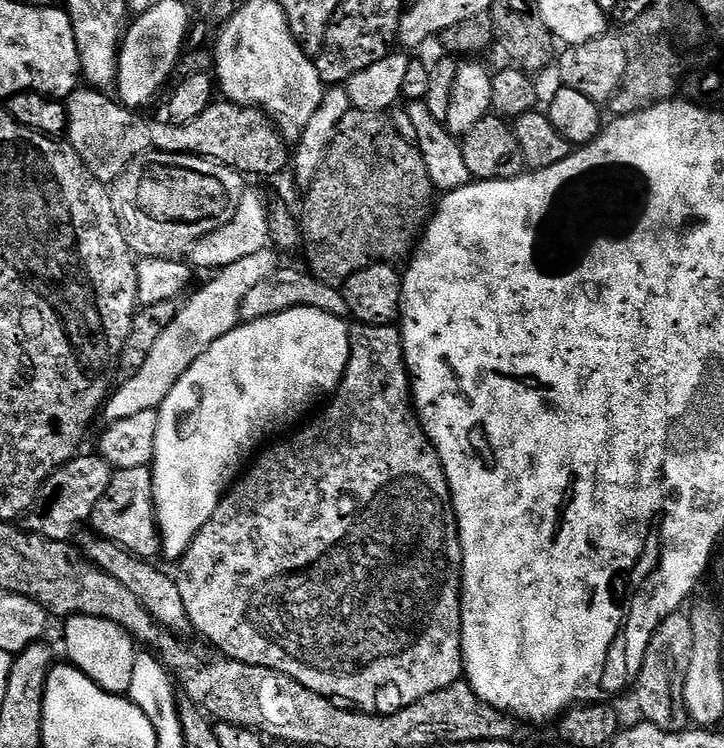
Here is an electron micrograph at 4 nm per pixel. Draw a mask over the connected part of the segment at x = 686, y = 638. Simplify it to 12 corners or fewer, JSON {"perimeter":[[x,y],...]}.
{"perimeter":[[690,616],[652,635],[634,691],[643,719],[667,732],[690,724],[683,688]]}

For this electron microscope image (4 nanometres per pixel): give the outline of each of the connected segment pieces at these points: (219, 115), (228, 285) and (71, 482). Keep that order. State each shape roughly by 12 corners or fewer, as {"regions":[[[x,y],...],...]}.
{"regions":[[[103,91],[67,97],[67,143],[105,186],[181,152],[241,174],[289,171],[277,121],[214,102],[143,120]],[[262,250],[213,275],[181,307],[109,419],[159,409],[279,271]],[[81,454],[47,482],[27,517],[37,536],[71,541],[112,486],[114,469]]]}

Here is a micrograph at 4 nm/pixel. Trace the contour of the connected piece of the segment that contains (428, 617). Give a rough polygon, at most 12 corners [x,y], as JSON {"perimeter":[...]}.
{"perimeter":[[401,329],[179,561],[225,656],[391,714],[465,675]]}

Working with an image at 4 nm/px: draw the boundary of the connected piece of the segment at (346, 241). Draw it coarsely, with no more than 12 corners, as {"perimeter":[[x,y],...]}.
{"perimeter":[[350,110],[302,216],[324,284],[413,255],[437,189],[378,112]]}

